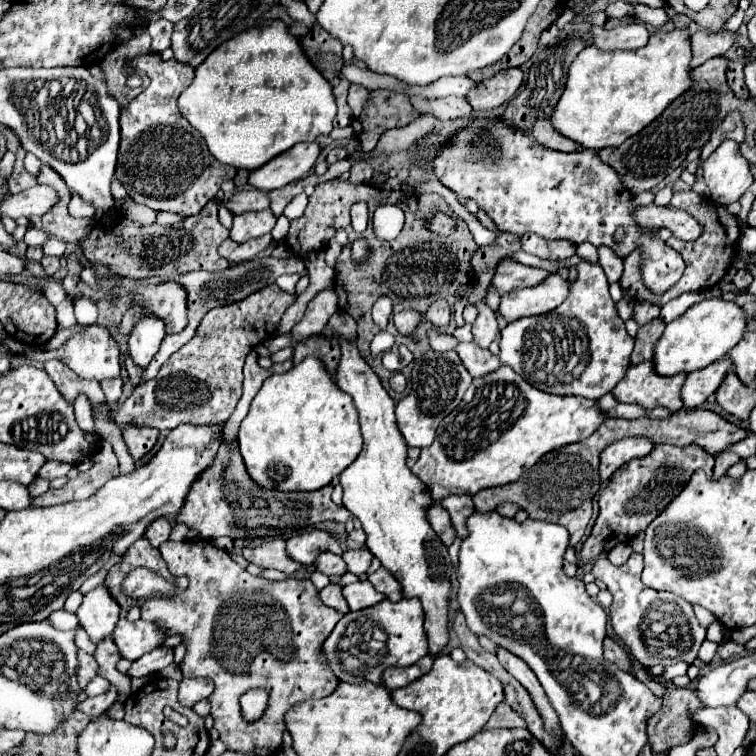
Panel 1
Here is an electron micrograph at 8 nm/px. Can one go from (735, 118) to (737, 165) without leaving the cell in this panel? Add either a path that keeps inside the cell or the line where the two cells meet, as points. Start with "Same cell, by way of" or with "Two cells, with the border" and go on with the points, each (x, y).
Two cells, with the border (702, 161), (705, 161), (719, 147), (721, 142), (728, 139), (740, 145)

